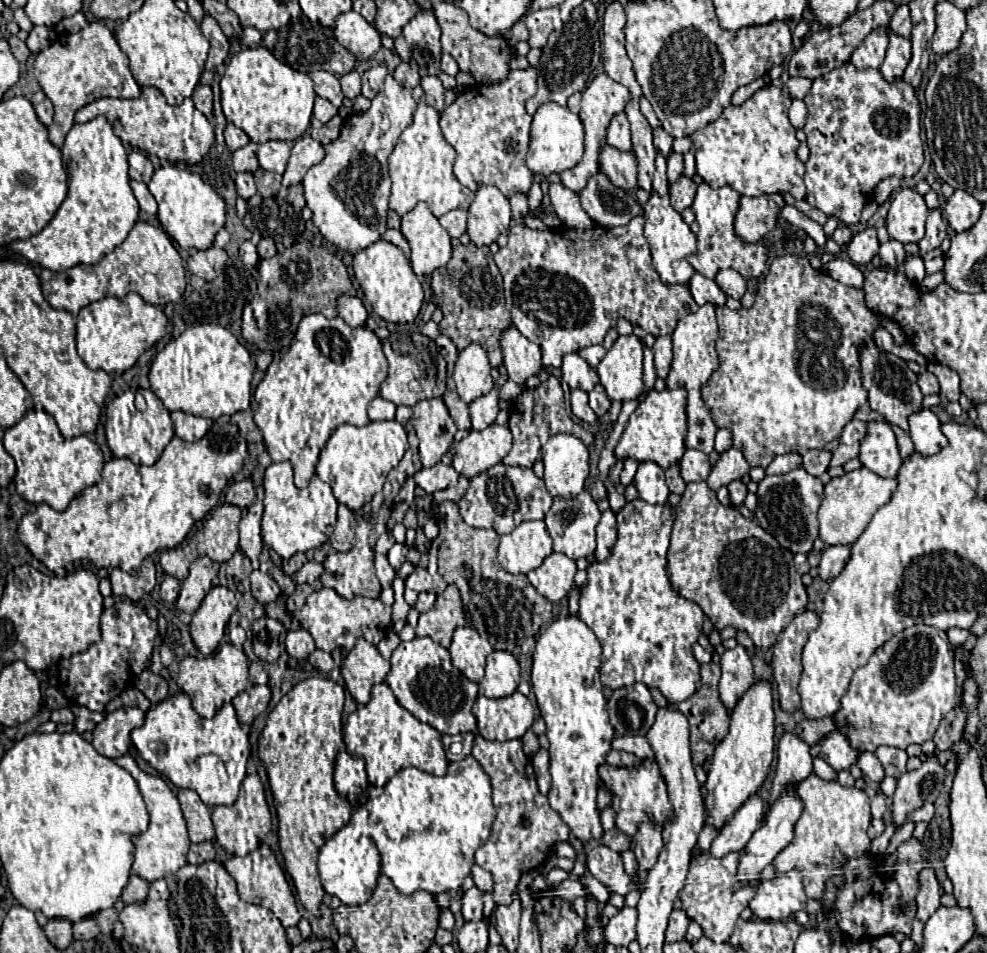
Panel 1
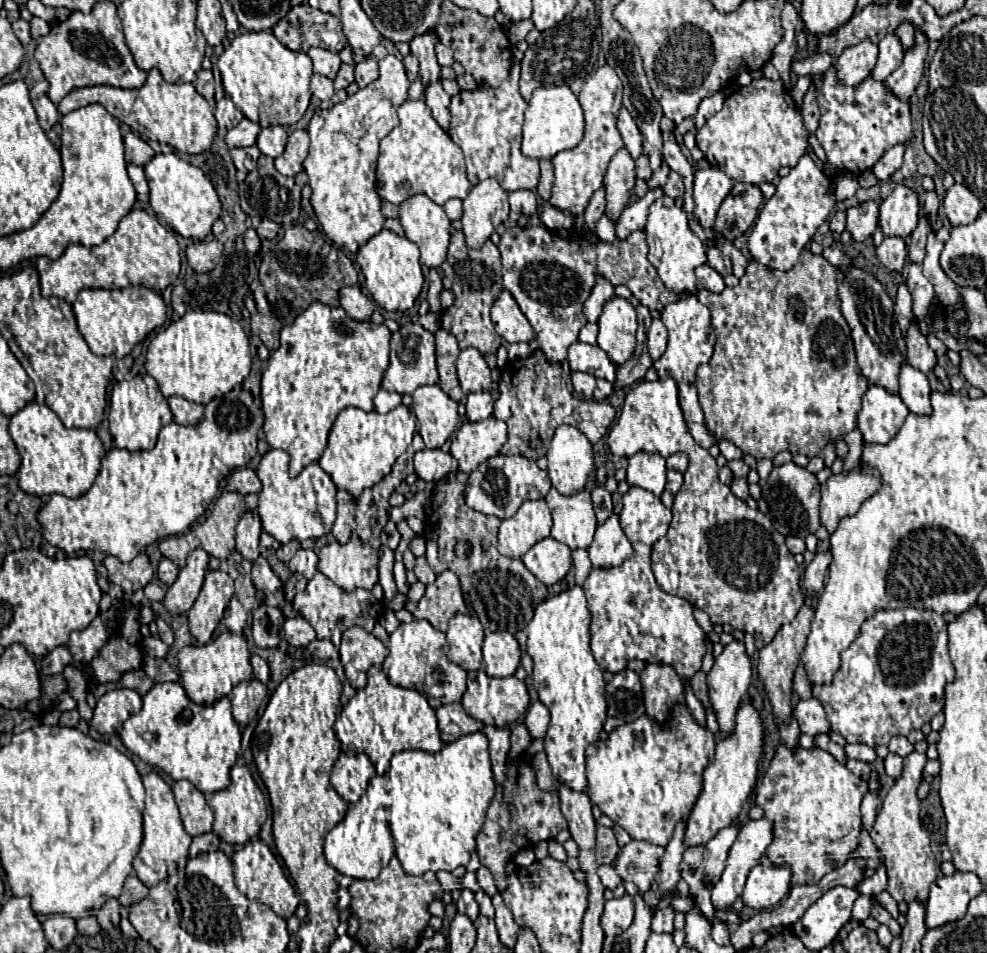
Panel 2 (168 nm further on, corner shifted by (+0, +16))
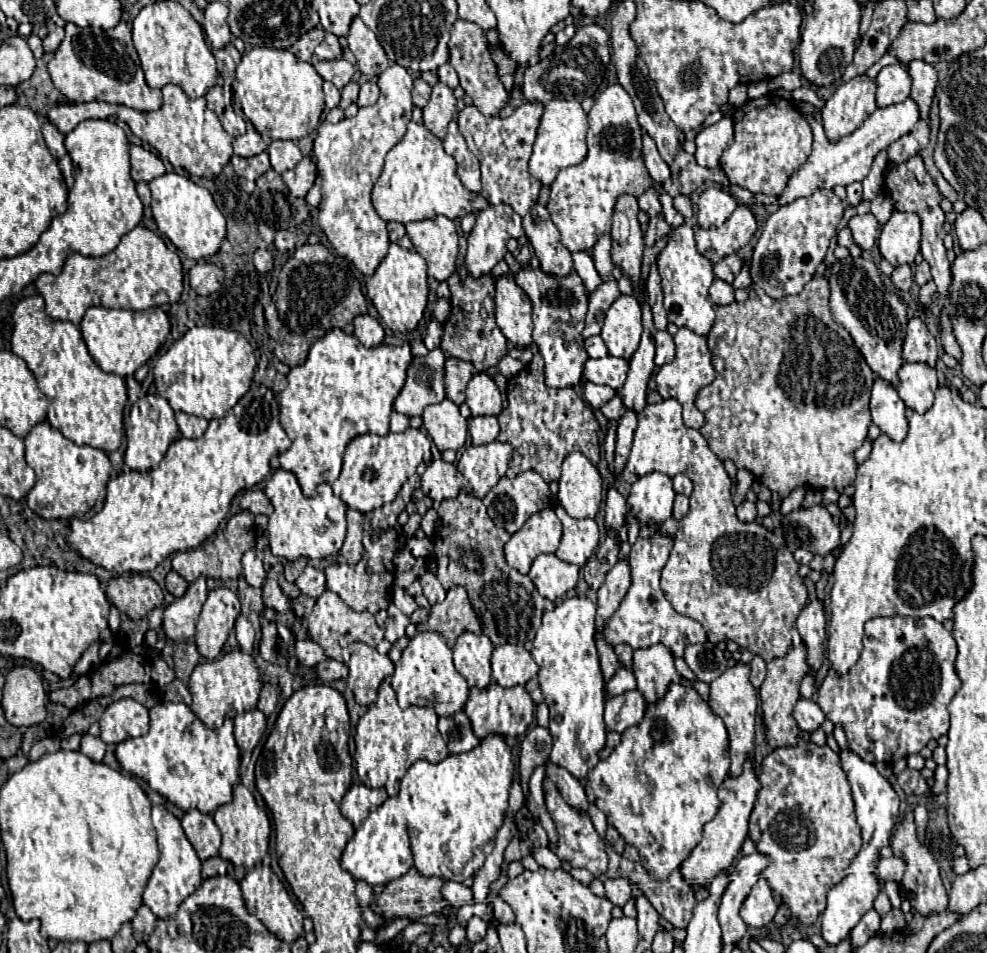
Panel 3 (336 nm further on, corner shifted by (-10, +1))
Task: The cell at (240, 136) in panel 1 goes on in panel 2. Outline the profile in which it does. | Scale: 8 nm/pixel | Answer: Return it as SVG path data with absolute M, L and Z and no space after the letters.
M226 92L223 100L219 100L219 102L216 101L216 106L212 107L220 129L231 130L233 126L237 126L237 124L243 120L241 110L235 108L235 104Z

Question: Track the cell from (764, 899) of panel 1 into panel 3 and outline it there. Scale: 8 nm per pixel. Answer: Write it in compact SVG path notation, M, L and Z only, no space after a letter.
M759 879L751 893L747 895L747 899L743 901L743 907L739 911L739 915L743 917L743 921L749 927L763 927L767 923L771 923L773 915L777 913L777 901L773 899L773 893L767 885L765 879Z

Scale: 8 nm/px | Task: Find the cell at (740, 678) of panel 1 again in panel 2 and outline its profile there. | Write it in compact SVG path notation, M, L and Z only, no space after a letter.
M733 640L731 644L727 644L725 650L715 658L711 672L707 674L707 684L709 684L709 698L715 708L721 736L725 736L725 734L733 732L735 712L737 712L737 708L739 708L741 700L745 698L747 688L751 684L751 660L749 660L749 656L745 652L745 644L741 640Z

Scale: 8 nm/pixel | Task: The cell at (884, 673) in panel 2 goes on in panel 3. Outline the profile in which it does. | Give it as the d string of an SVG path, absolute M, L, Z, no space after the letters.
M875 617L865 623L863 651L859 661L847 671L847 675L837 675L829 669L817 691L817 703L835 725L843 725L849 747L869 763L893 765L911 753L919 753L929 739L939 739L949 731L947 705L961 687L955 673L957 645L953 635L935 619L915 619L915 617Z

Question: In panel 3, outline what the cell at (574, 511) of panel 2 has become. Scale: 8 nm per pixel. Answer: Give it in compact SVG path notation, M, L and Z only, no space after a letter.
M559 505L555 507L555 513L563 523L561 545L555 551L555 555L561 561L583 567L587 563L587 559L593 555L593 551L597 549L597 543L599 543L597 523L593 519L573 519Z

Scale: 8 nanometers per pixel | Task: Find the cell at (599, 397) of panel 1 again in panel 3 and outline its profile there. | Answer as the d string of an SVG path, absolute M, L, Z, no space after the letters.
M615 395L611 401L607 401L607 403L601 407L601 411L603 411L603 415L605 415L607 419L615 419L615 421L619 421L619 419L623 417L625 405L623 405L623 401Z

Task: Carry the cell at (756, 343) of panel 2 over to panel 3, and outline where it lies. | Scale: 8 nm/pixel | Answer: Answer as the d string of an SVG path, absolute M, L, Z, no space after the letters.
M813 277L799 295L789 295L783 297L781 301L771 299L759 285L751 285L749 287L749 299L743 303L731 303L725 307L715 307L717 319L715 325L707 337L709 341L709 349L713 355L713 367L717 371L717 377L711 385L703 387L695 399L697 409L705 415L705 425L701 427L701 435L707 439L709 449L717 455L717 459L721 461L733 461L737 465L737 469L747 469L753 473L755 481L763 483L767 489L771 489L773 493L777 493L781 499L785 499L793 489L797 487L811 487L811 489L837 489L839 493L843 493L843 489L847 485L853 485L855 481L855 473L857 473L857 463L855 463L855 449L861 447L863 439L867 437L867 427L871 425L871 415L869 415L869 395L871 395L871 387L873 387L873 371L871 367L865 363L863 355L859 353L859 349L853 345L851 335L833 321L831 311L829 311L829 285L825 277Z

